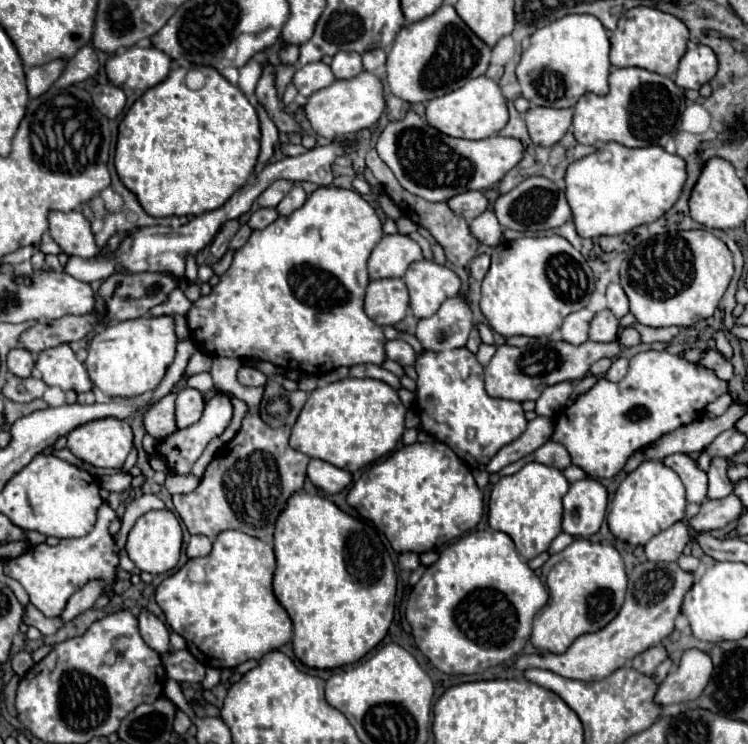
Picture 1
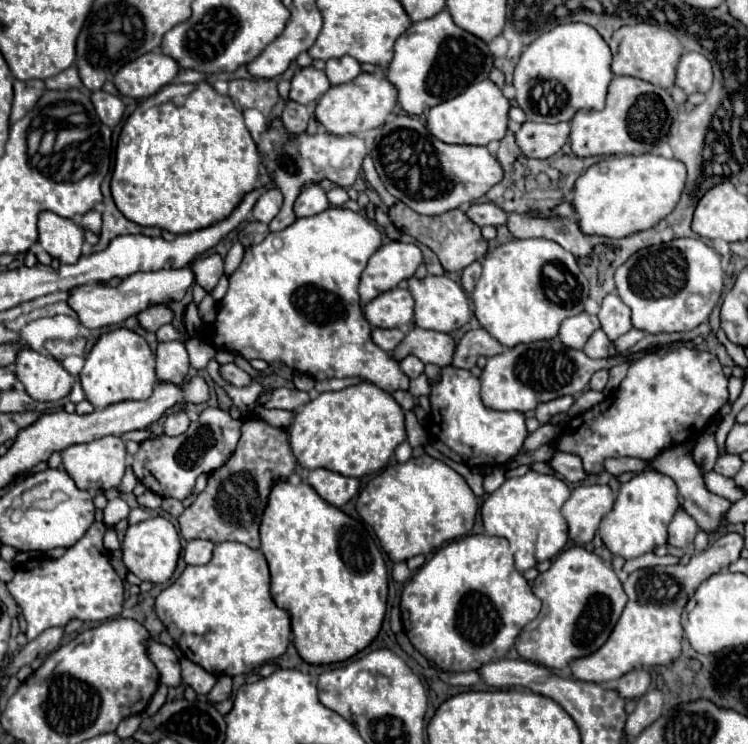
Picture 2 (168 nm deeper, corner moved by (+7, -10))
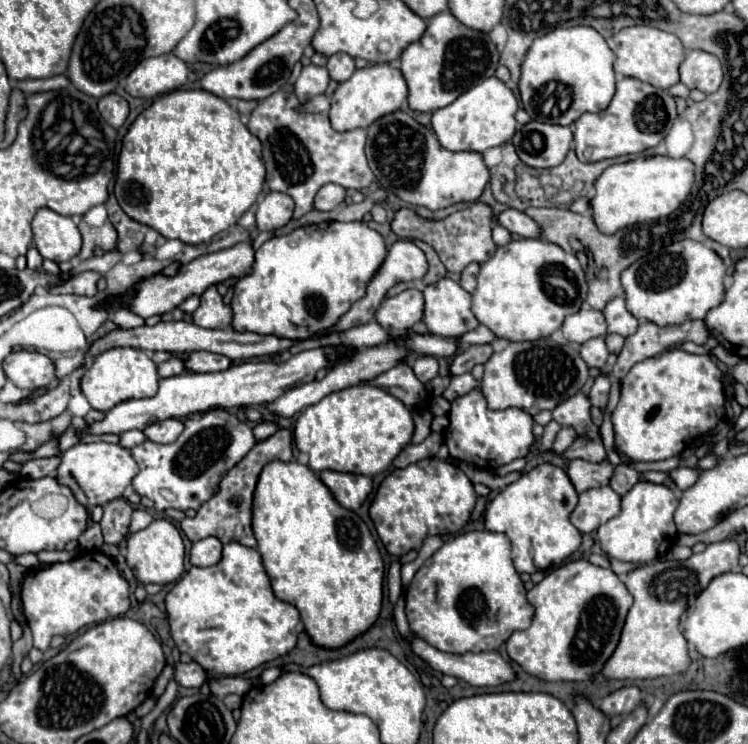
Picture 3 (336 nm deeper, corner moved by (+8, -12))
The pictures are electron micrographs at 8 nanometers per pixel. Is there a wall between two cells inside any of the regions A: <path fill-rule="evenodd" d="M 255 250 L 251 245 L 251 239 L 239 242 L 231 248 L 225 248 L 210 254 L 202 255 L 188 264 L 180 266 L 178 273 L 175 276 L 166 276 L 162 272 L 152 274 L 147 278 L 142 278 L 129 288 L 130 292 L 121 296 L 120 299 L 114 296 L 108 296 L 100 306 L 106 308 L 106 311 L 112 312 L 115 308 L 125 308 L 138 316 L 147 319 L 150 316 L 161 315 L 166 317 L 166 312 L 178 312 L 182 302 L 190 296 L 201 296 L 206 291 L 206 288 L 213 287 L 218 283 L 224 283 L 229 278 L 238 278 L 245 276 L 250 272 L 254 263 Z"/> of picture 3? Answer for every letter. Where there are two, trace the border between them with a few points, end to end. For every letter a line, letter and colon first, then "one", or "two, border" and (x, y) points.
A: one

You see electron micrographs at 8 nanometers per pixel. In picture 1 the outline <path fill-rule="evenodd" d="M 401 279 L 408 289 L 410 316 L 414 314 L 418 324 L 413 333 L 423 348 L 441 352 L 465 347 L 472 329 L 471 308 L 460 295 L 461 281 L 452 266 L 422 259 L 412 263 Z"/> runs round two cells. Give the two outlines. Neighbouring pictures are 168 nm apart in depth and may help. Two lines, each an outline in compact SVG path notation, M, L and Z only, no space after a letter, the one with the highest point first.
M433 259L412 263L401 278L408 289L410 316L429 318L448 297L459 295L461 281L452 266L436 264Z
M460 294L448 297L432 316L415 320L418 328L413 333L431 352L463 348L472 329L470 309Z

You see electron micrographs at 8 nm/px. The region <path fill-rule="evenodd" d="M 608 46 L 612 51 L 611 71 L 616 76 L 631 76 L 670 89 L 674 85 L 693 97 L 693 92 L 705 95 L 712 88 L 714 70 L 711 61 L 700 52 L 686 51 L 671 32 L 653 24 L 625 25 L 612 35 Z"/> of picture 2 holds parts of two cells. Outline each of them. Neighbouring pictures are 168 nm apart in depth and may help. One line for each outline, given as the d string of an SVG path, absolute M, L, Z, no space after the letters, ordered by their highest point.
M640 23L621 26L612 36L608 46L612 51L613 75L639 78L668 90L674 86L676 68L685 49L671 32L661 26Z
M684 51L676 68L674 85L693 97L693 92L705 95L712 88L714 70L711 61L700 52Z

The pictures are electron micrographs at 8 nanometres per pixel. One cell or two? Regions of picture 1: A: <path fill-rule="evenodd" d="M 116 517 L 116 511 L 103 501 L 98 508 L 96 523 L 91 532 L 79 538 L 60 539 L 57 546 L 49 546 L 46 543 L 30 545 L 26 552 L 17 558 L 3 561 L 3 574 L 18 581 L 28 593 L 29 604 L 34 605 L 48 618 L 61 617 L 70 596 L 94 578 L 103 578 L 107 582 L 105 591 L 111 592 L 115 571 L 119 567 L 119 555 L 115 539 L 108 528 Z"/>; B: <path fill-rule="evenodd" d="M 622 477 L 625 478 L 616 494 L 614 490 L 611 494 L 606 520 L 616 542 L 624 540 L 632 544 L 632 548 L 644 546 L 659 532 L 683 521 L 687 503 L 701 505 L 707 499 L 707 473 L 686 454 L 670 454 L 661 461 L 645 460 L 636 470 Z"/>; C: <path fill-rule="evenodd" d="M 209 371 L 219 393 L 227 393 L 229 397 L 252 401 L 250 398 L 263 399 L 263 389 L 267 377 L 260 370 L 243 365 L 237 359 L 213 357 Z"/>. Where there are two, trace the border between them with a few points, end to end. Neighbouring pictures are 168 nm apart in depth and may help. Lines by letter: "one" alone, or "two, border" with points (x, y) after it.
A: one
B: two, border (660, 461), (669, 467), (679, 478), (683, 485), (684, 496), (687, 502)
C: two, border (242, 364), (237, 370), (237, 379), (243, 385), (261, 386), (263, 388)

